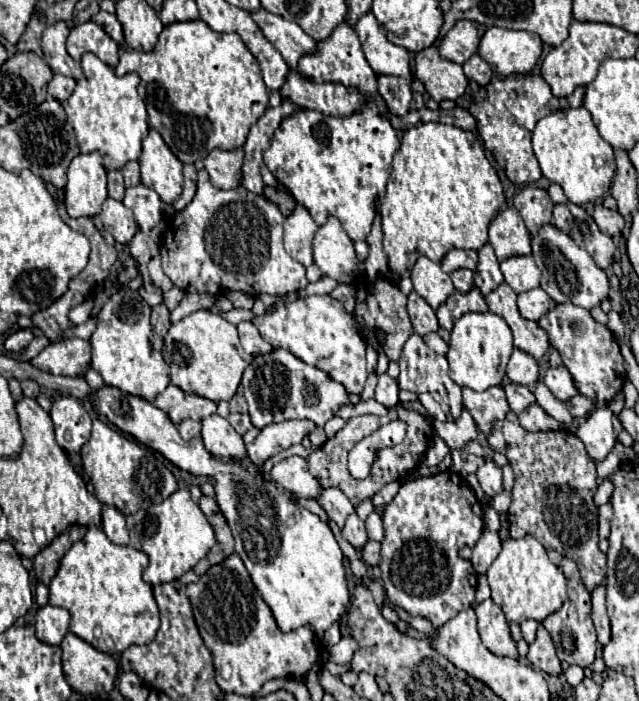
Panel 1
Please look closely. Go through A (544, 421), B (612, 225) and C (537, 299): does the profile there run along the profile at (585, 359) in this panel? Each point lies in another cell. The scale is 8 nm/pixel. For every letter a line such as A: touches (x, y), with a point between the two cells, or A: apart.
A: apart
B: apart
C: touches (547, 312)

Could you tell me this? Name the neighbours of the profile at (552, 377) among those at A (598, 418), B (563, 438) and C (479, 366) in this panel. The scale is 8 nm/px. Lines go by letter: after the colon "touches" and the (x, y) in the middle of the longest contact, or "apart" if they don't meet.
A: apart
B: apart
C: apart

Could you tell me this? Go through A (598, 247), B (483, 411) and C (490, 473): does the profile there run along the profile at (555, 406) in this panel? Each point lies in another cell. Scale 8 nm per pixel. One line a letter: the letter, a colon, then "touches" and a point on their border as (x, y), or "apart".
A: apart
B: apart
C: apart

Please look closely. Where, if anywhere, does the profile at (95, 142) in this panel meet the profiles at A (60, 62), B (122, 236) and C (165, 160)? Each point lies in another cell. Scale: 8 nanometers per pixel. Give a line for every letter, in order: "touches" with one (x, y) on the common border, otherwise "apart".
A: touches (82, 72)
B: apart
C: touches (141, 144)

